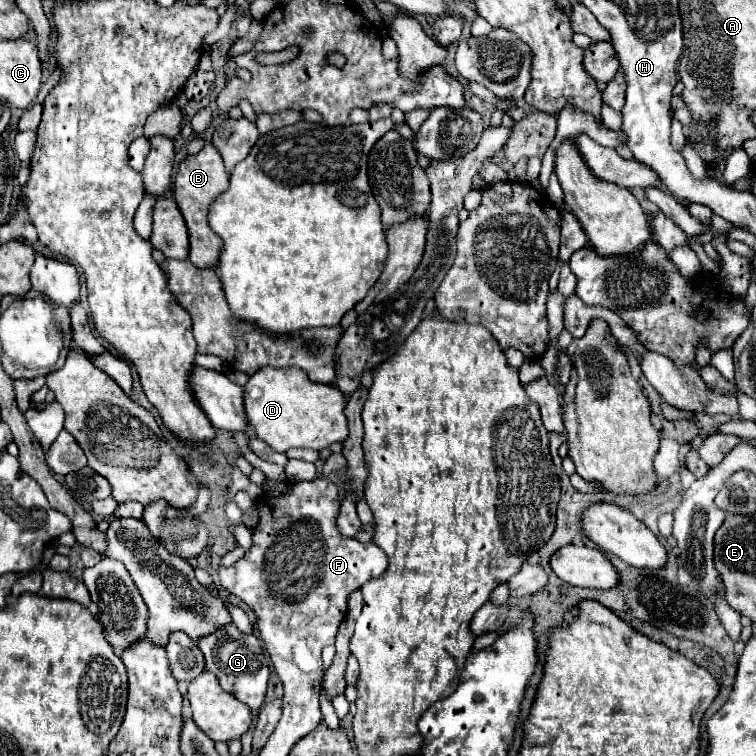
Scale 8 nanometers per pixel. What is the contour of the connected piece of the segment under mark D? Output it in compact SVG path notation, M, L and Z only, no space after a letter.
M262 367L250 375L248 383L244 385L244 411L248 417L248 427L258 439L280 453L286 453L292 447L308 447L320 451L330 443L342 443L348 437L344 403L346 395L340 395L336 387L312 383L308 375L296 367Z

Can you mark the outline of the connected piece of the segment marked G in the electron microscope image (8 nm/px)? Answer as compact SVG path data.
M234 625L222 627L222 631L216 631L210 637L200 639L200 651L206 657L206 669L214 673L220 681L220 687L246 703L252 711L252 715L258 715L260 705L264 703L266 697L266 687L268 687L268 661L264 655L264 649L256 637L246 637L242 635Z

